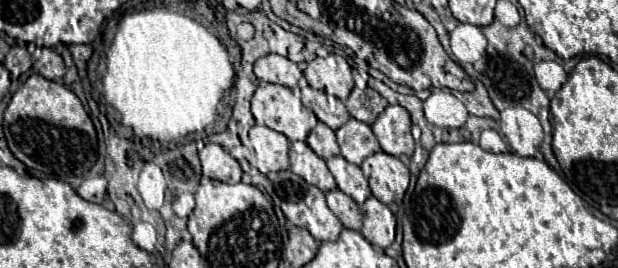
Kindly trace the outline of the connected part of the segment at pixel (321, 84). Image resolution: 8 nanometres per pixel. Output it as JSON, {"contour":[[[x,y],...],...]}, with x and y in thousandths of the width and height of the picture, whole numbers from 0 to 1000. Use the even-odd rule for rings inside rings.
{"contour":[[[532,201],[529,216],[510,216],[494,246],[490,276],[503,328],[545,358],[555,381],[561,373],[571,328],[568,246],[549,201]]]}

